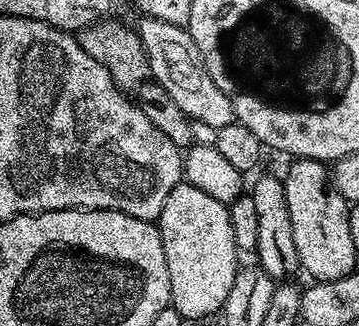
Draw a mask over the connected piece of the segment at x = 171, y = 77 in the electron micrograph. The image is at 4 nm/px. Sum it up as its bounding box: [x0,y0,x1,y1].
[139,17,235,132]

